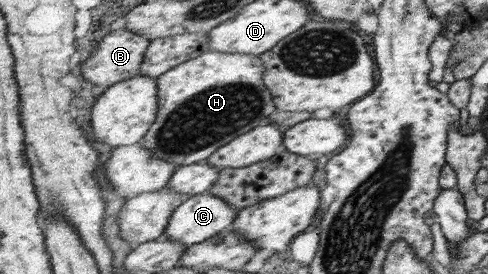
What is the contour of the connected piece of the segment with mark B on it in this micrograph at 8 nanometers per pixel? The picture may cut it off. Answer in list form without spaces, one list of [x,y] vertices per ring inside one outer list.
[[[128,28],[113,30],[106,34],[98,42],[98,46],[89,53],[89,57],[81,65],[81,75],[84,75],[84,78],[93,84],[104,88],[140,76],[142,61],[145,61],[150,43],[152,43],[150,38],[134,30],[128,30]]]

